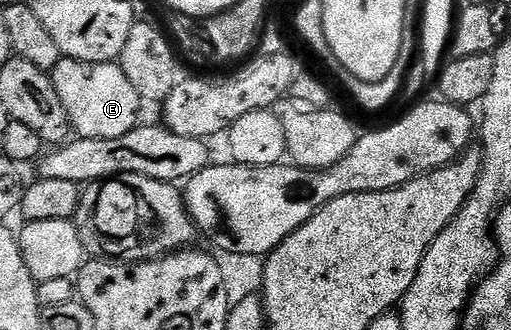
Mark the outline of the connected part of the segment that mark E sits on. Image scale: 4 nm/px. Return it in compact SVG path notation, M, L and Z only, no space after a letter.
M63 57L49 76L55 84L57 95L61 95L61 103L69 115L72 130L80 138L117 139L139 125L138 107L141 98L137 95L137 91L133 91L133 83L125 79L125 71L119 68L118 64L94 65L88 61L75 61L72 57Z

